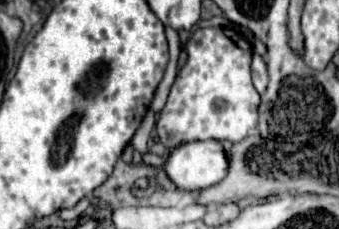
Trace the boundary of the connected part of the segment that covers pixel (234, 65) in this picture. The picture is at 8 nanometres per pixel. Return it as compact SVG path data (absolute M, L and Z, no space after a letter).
M197 28L185 42L187 62L179 68L167 104L159 114L157 136L165 148L191 140L239 142L259 118L259 92L251 82L253 46L233 28Z

